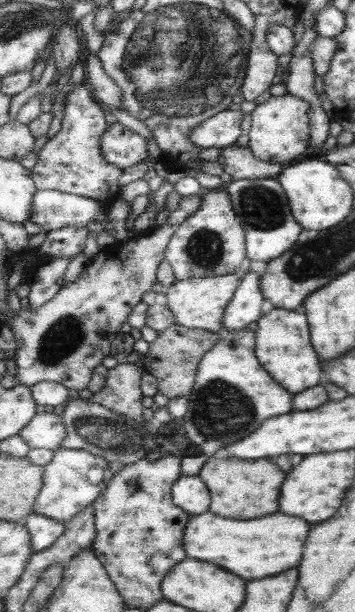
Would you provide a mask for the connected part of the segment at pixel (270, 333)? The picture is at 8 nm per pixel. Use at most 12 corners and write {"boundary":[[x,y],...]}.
{"boundary":[[274,307],[254,356],[285,391],[322,382],[304,313]]}

